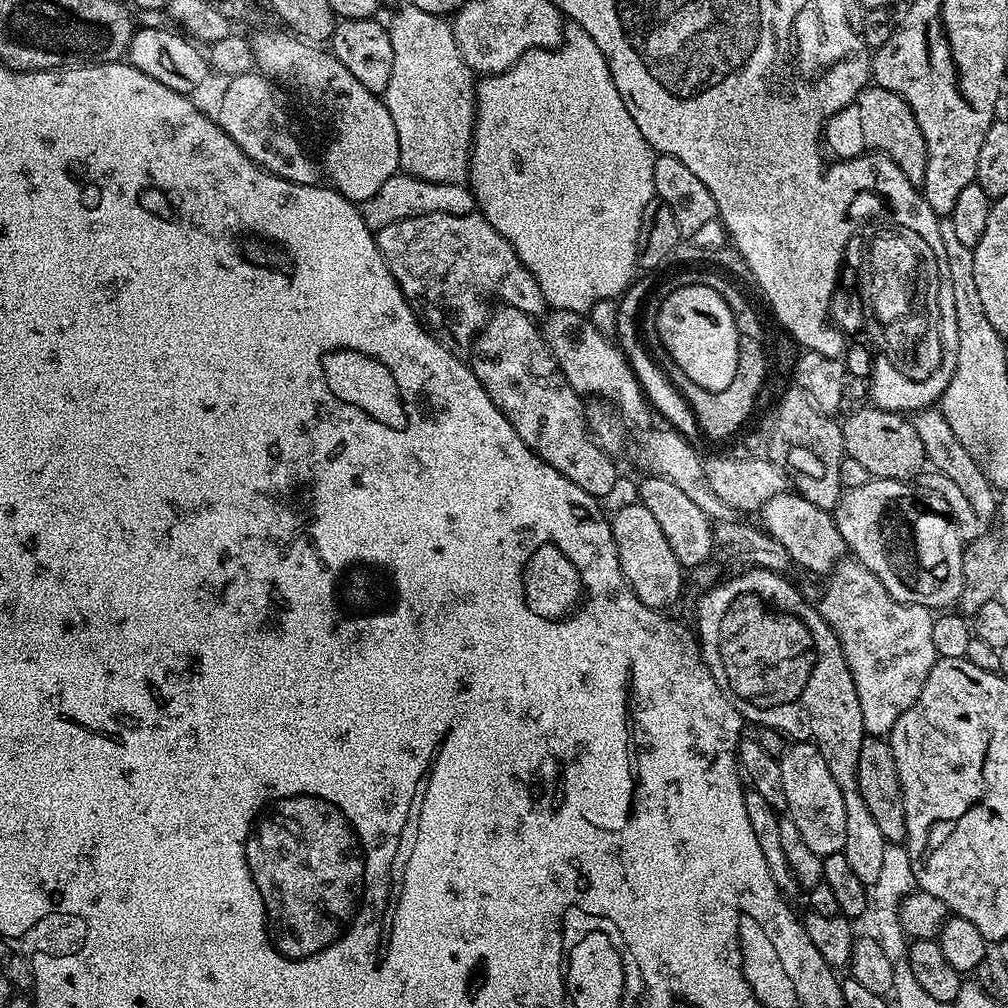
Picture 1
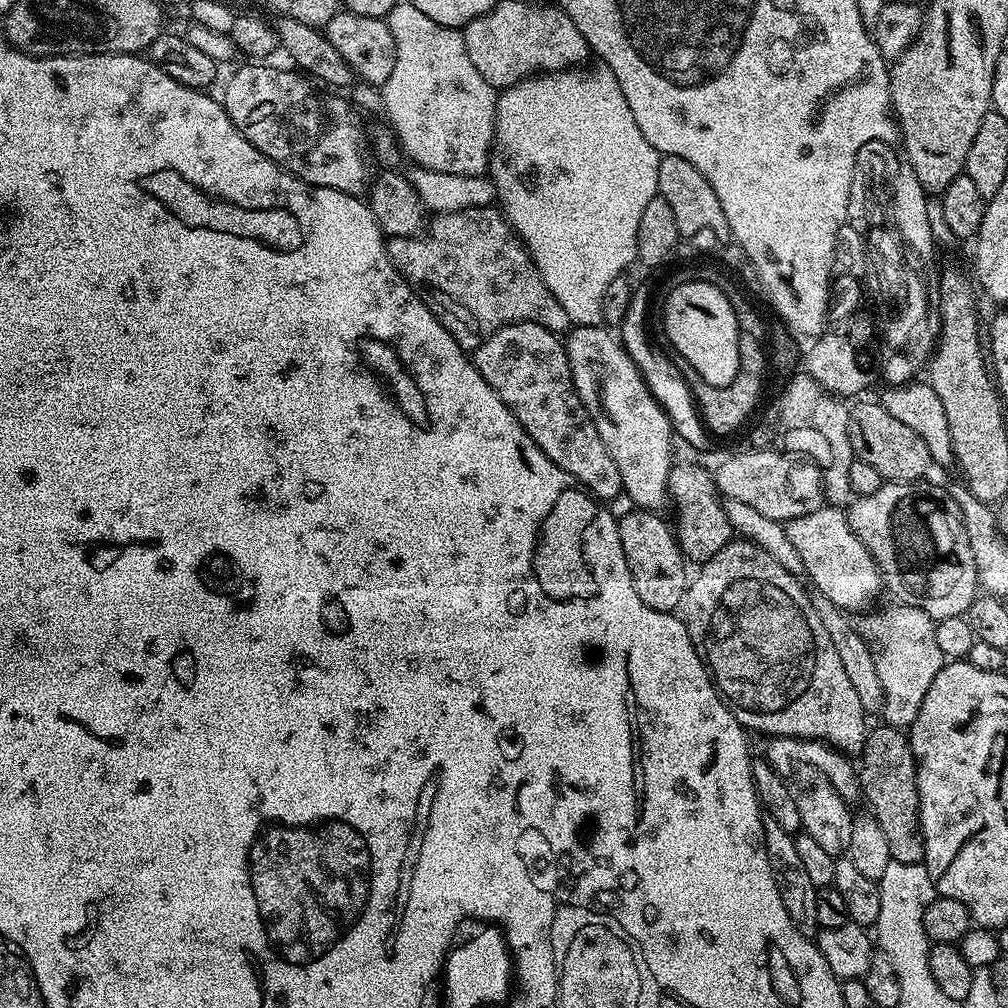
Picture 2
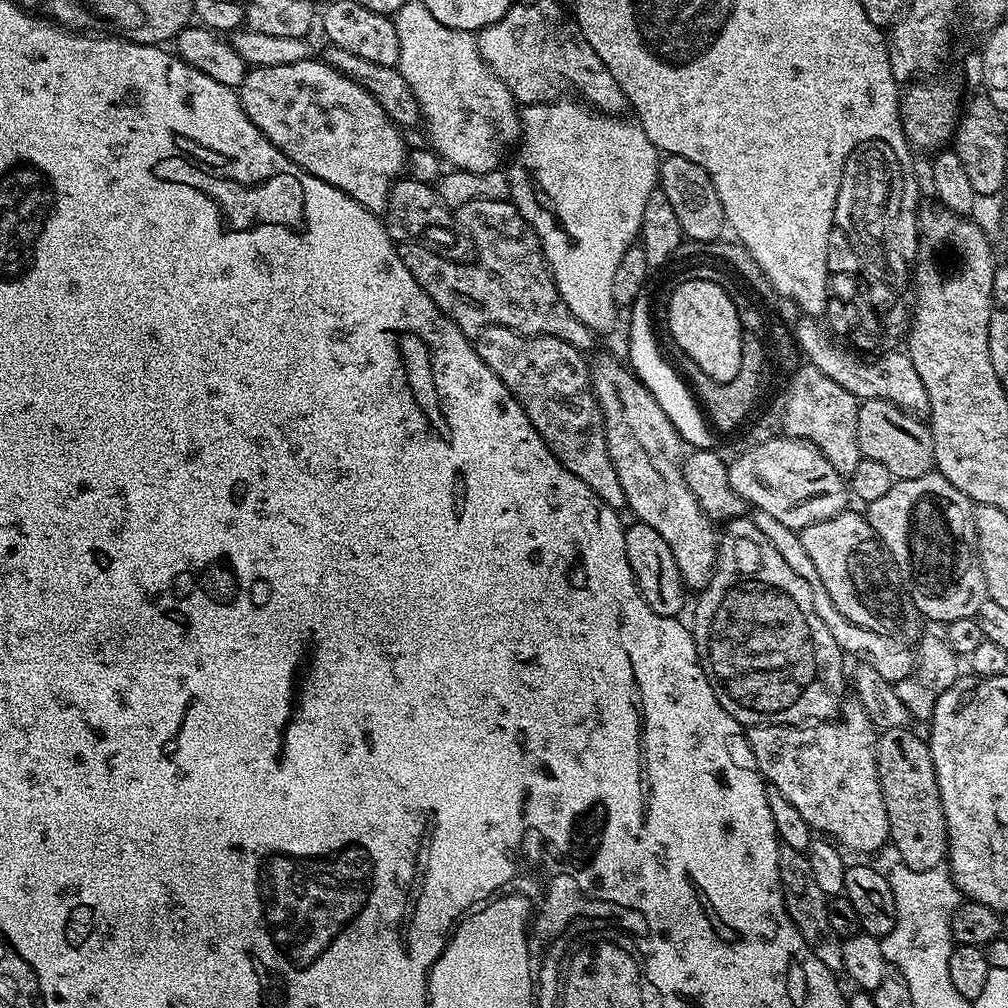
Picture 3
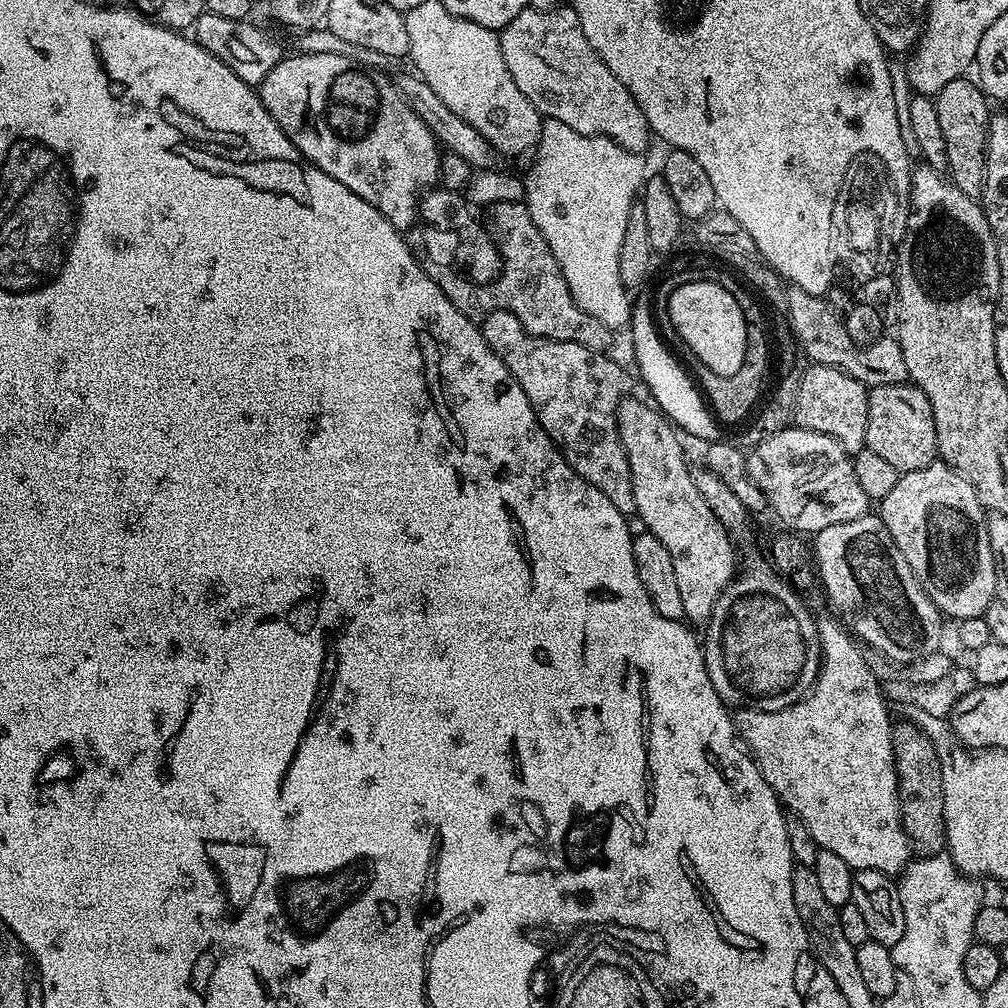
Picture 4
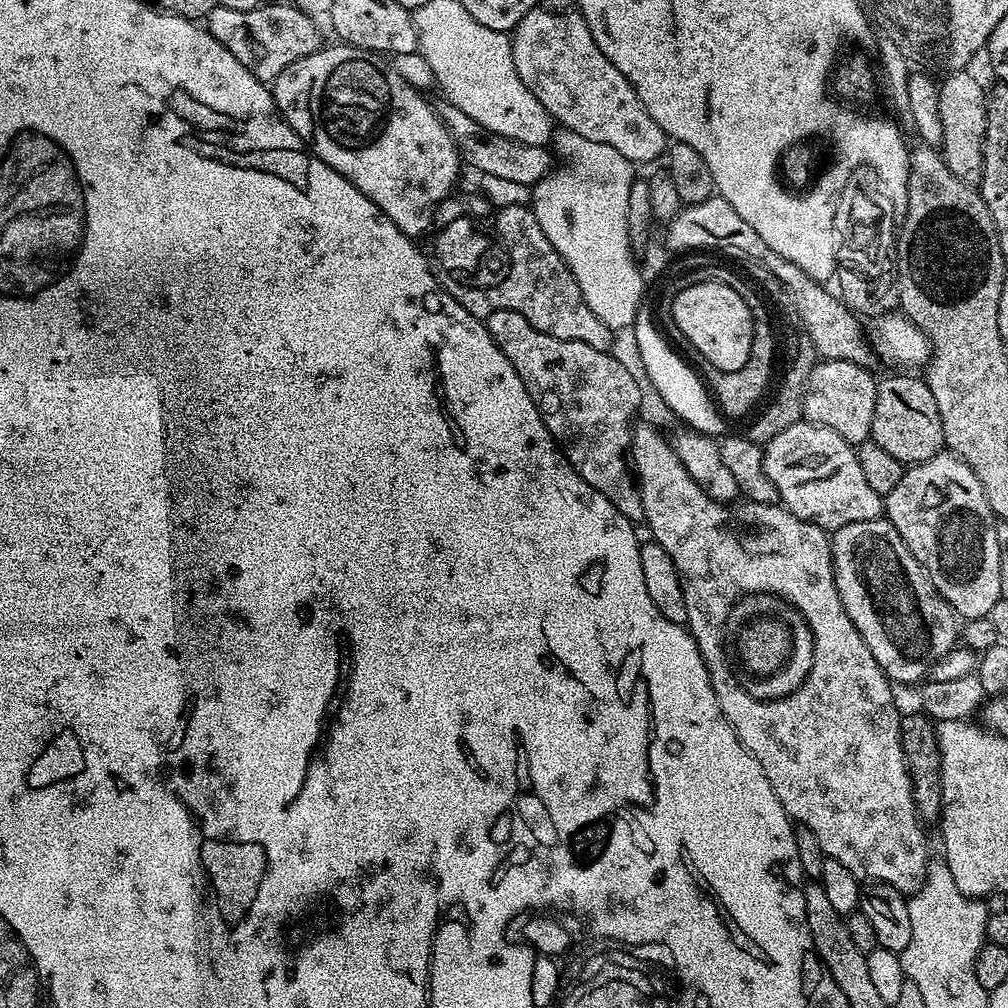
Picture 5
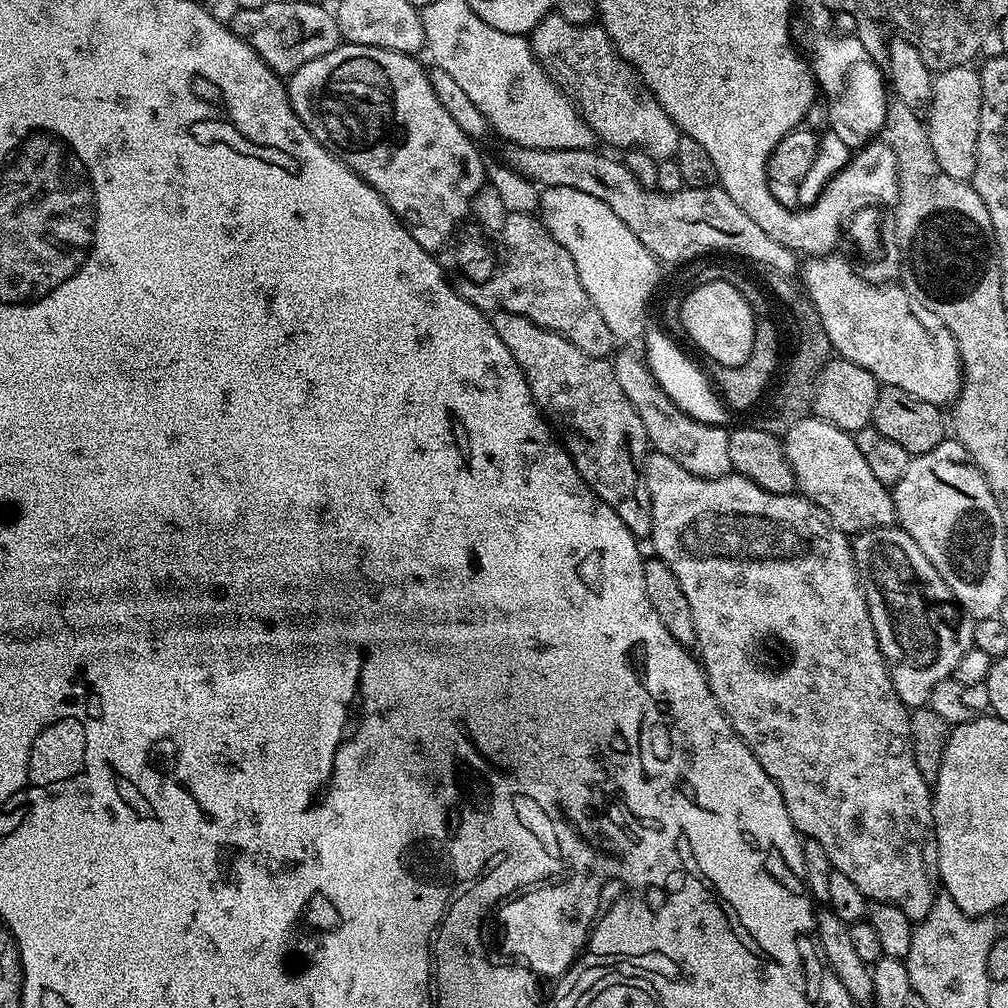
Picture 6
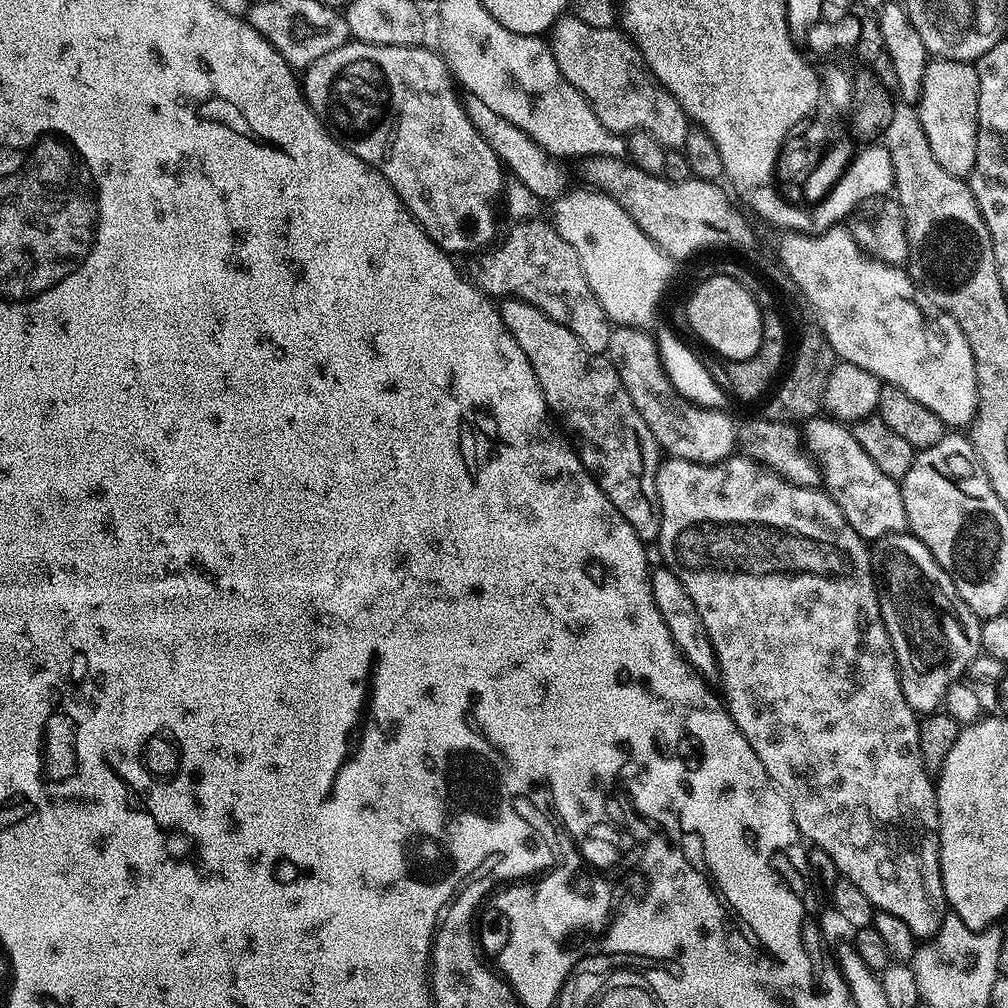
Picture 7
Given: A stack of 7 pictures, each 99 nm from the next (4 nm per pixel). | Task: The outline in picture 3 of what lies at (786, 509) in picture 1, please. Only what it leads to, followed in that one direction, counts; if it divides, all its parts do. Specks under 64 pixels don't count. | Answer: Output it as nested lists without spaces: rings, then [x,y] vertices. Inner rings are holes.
[[[845,510],[834,518],[799,529],[802,547],[814,561],[826,591],[834,598],[834,606],[838,606],[850,622],[858,622],[858,626],[866,626],[866,630],[875,630],[895,640],[915,641],[922,632],[920,611],[904,589],[896,565],[889,561],[867,519],[852,511]]]

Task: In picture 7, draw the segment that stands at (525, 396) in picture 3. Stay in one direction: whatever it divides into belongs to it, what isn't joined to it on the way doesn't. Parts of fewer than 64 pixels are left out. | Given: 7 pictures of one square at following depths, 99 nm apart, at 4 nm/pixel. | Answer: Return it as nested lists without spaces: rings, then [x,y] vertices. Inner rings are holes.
[[[504,298],[499,301],[498,307],[506,330],[510,330],[514,342],[522,346],[522,354],[526,354],[526,358],[530,358],[530,366],[534,366],[534,374],[538,378],[544,400],[548,403],[549,413],[553,417],[560,416],[564,423],[563,431],[570,437],[584,469],[593,476],[606,498],[614,502],[614,510],[618,510],[618,514],[630,522],[634,534],[638,534],[640,540],[659,541],[662,510],[658,502],[656,475],[660,469],[662,449],[654,434],[650,434],[650,426],[642,422],[642,414],[638,414],[634,402],[630,402],[630,394],[626,394],[626,386],[622,386],[607,355],[588,352],[586,346],[582,346],[582,342],[578,342],[578,338],[566,330],[566,326],[554,322],[554,318],[542,314],[538,306],[530,306],[530,302]]]

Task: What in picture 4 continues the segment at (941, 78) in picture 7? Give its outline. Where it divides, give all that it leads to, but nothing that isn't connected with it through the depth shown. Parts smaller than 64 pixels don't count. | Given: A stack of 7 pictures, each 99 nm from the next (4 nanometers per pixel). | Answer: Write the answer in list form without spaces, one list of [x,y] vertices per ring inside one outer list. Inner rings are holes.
[[[971,79],[954,80],[935,93],[938,122],[946,138],[947,175],[952,184],[967,196],[983,197],[986,178],[986,158],[988,157],[988,129],[990,127],[989,97],[984,95],[979,83]]]

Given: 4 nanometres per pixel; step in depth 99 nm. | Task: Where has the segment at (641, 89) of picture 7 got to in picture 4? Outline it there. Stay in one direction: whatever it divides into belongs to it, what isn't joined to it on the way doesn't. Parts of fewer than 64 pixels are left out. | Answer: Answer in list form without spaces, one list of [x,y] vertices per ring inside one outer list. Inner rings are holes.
[[[561,6],[549,12],[539,12],[533,8],[523,8],[507,26],[499,29],[502,59],[506,62],[506,70],[510,70],[510,78],[518,85],[518,90],[530,98],[530,102],[539,110],[541,117],[558,122],[566,122],[570,130],[578,130],[578,134],[587,136],[605,136],[618,146],[640,154],[650,141],[650,129],[646,122],[646,114],[634,102],[630,90],[610,74],[606,62],[598,58],[598,54],[586,42],[586,34],[582,34],[582,22],[578,22],[578,14],[567,6]]]

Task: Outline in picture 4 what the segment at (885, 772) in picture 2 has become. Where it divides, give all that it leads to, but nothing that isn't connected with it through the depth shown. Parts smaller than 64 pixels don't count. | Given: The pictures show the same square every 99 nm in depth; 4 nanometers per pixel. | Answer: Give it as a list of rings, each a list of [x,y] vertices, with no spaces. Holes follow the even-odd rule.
[[[896,722],[892,726],[892,749],[896,763],[896,781],[900,787],[900,827],[906,830],[913,853],[921,857],[945,851],[944,787],[942,768],[934,742],[918,726]]]

